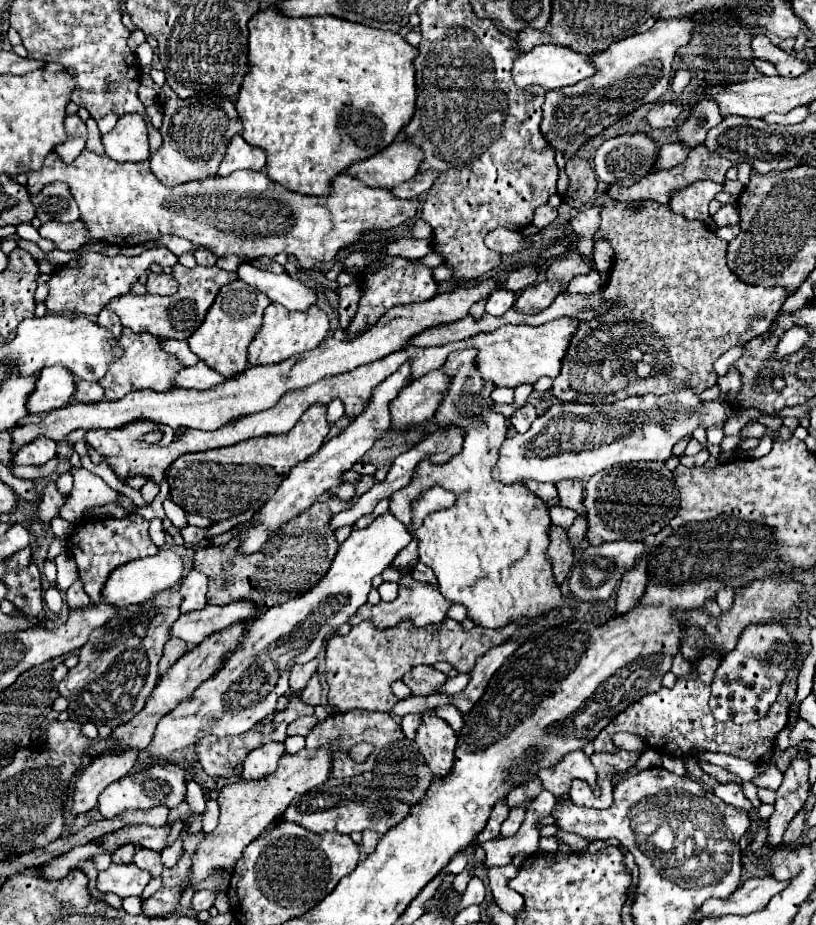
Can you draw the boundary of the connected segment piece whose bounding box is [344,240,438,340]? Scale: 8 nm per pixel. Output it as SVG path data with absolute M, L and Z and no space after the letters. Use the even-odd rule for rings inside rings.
M380 240L380 242L370 242L368 248L364 250L364 254L378 254L378 260L374 260L372 264L364 266L362 274L358 276L360 282L360 292L362 298L358 302L358 310L354 314L354 318L350 320L348 328L344 330L346 338L358 338L362 330L368 330L376 324L376 320L390 310L392 306L398 304L412 304L412 302L422 302L422 300L430 300L432 296L436 296L438 292L438 282L434 280L432 268L420 264L418 260L406 260L400 256L390 256L390 254L382 254L382 248L388 246L388 240ZM382 264L382 266L380 266Z

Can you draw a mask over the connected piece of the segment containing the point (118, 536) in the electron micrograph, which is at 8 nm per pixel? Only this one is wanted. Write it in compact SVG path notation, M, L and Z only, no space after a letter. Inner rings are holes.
M130 514L130 518L124 518L124 520L108 518L108 520L92 520L92 522L84 522L76 526L72 536L68 538L68 544L80 570L80 582L84 584L84 590L90 596L92 604L102 602L102 590L112 570L116 570L118 566L130 560L158 554L158 546L152 542L148 534L148 526L150 522L136 514ZM134 518L138 518L138 524L134 522Z

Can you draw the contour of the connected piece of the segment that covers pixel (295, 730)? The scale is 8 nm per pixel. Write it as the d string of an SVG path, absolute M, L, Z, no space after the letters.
M316 714L312 716L304 716L304 718L298 718L294 724L288 726L288 736L294 736L294 734L300 734L300 736L306 736L310 732L310 728L318 722Z

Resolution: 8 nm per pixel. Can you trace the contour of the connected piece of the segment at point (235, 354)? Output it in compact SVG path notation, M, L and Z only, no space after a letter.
M236 282L226 284L220 288L214 304L210 306L204 322L200 324L200 328L188 338L190 350L204 360L206 364L210 364L214 370L218 370L224 376L234 376L240 374L242 370L246 370L246 356L248 356L248 346L254 340L254 336L258 334L260 326L262 326L262 312L264 308L270 304L270 300L262 294L258 294L256 302L254 302L254 312L252 314L244 314L242 320L236 320Z

